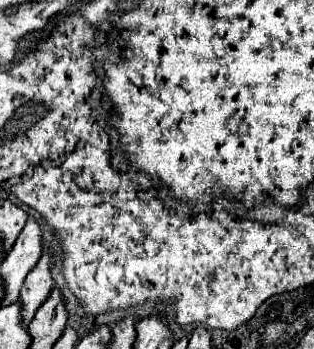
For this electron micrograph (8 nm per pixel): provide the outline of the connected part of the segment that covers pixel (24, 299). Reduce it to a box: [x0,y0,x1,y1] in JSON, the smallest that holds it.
[19,252,53,326]

